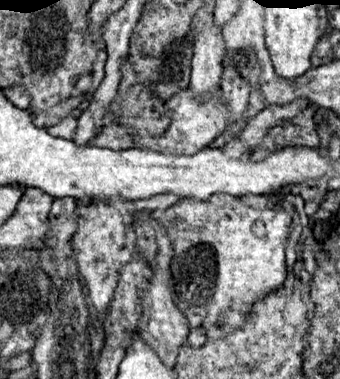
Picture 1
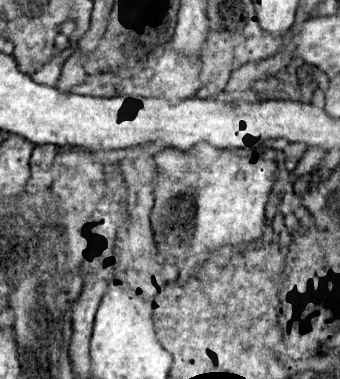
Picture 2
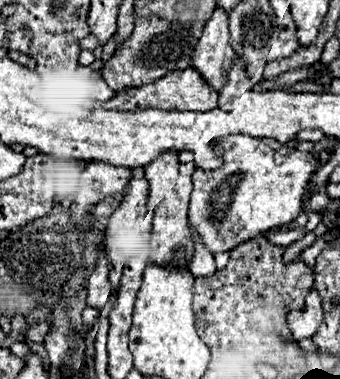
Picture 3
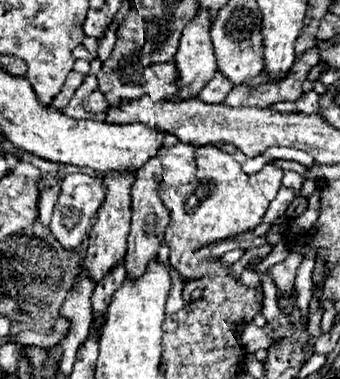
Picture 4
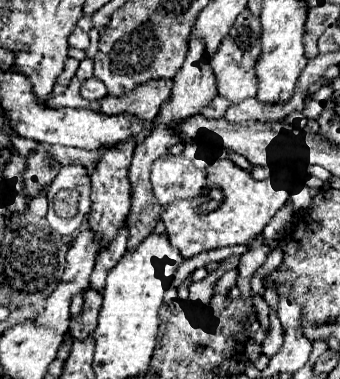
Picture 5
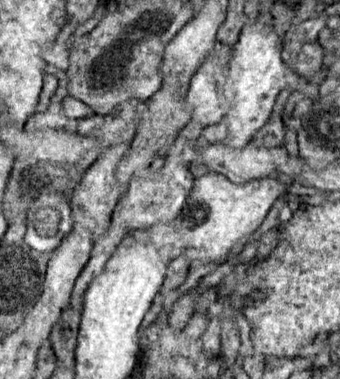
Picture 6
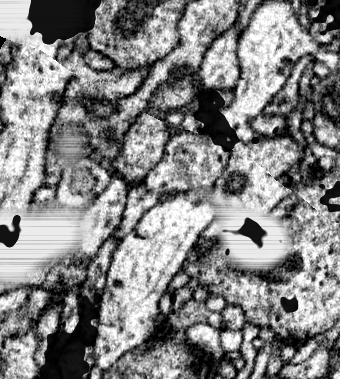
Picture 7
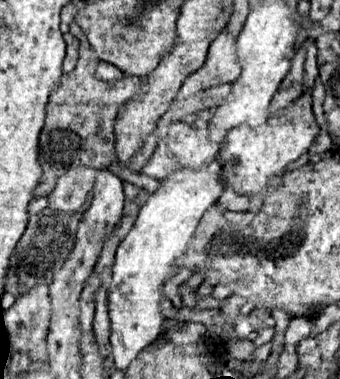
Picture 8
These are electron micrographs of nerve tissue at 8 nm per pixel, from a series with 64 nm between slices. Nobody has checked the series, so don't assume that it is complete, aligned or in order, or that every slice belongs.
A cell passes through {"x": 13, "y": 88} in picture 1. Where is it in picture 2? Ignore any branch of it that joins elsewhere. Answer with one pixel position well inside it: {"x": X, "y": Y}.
{"x": 2, "y": 43}

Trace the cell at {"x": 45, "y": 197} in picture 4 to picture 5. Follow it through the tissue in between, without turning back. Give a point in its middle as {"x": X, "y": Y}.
{"x": 39, "y": 207}

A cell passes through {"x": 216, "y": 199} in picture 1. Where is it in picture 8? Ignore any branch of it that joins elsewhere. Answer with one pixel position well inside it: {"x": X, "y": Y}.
{"x": 254, "y": 154}

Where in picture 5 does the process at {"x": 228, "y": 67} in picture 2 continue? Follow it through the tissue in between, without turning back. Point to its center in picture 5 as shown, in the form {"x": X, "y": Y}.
{"x": 216, "y": 109}

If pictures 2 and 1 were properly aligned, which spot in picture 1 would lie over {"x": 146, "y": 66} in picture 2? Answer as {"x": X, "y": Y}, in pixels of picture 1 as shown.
{"x": 162, "y": 115}

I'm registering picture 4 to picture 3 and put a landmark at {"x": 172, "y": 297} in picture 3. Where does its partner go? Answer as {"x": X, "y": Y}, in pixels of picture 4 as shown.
{"x": 139, "y": 331}

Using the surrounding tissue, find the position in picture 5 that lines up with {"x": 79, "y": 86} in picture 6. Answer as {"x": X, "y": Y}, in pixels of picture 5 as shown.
{"x": 100, "y": 67}

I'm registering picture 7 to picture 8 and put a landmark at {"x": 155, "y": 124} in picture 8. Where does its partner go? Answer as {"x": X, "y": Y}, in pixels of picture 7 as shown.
{"x": 167, "y": 131}

